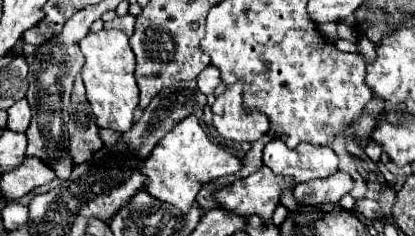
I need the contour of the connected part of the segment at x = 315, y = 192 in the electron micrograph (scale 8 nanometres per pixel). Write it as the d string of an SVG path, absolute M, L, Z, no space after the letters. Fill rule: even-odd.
M335 172L323 180L311 180L307 184L297 184L293 188L295 198L307 206L321 206L321 204L337 204L345 194L353 188L353 178L345 172Z

